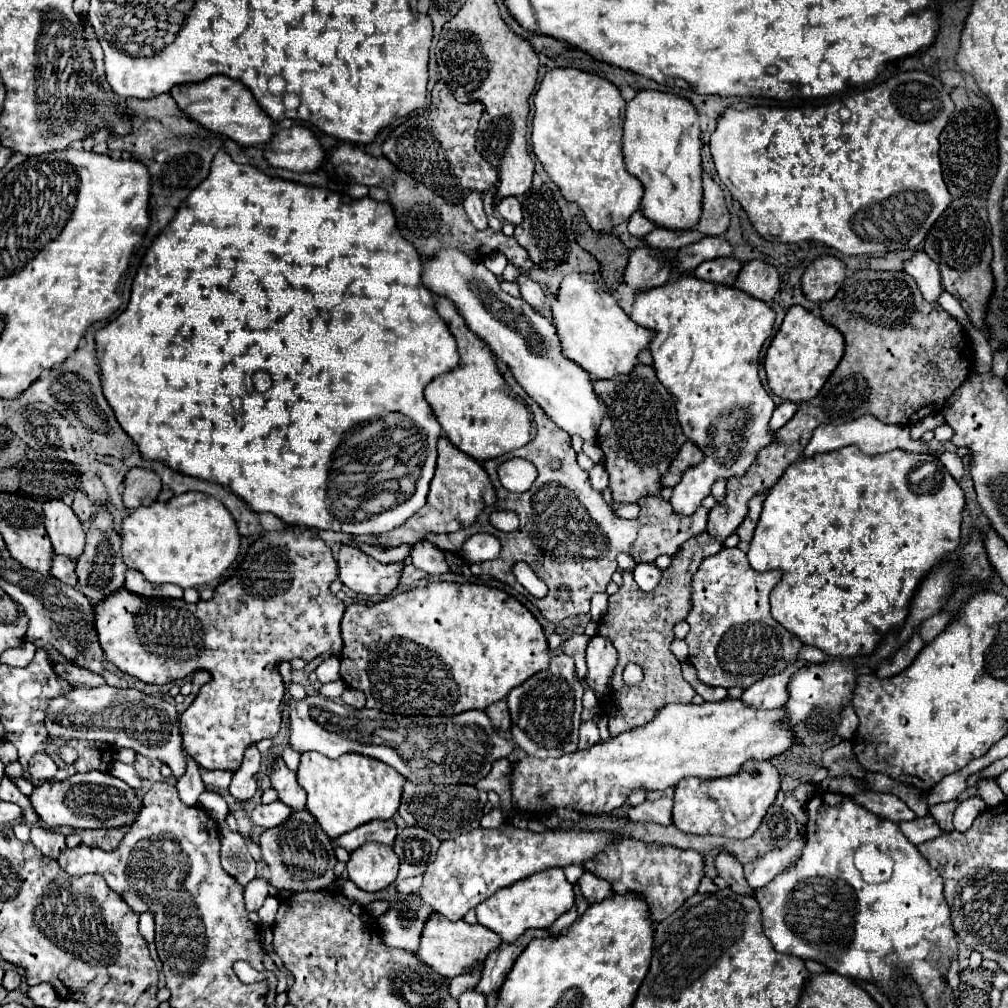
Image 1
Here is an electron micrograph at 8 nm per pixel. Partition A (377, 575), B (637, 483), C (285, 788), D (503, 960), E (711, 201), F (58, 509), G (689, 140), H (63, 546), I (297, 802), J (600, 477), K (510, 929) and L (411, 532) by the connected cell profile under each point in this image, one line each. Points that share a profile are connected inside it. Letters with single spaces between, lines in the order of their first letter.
A
B
C I
D
E
F H
G
J
K
L

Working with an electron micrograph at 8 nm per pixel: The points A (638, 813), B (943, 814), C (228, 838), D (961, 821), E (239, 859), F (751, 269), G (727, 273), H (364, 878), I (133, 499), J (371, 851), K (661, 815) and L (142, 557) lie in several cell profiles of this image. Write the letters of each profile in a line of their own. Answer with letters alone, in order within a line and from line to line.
A K
B
C E
D
F
G
H J
I
L

